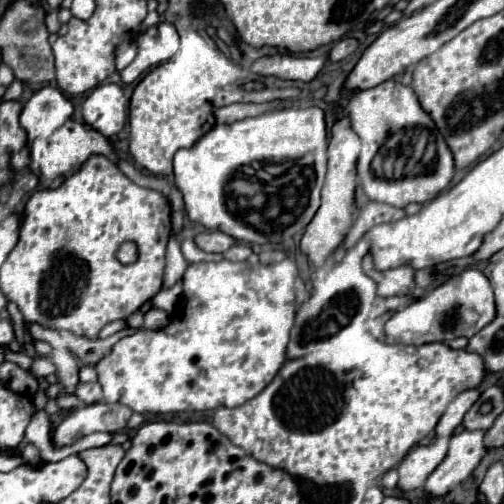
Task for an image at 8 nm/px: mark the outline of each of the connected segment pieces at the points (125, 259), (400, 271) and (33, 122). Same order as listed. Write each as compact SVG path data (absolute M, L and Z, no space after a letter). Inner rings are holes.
M123 242L117 250L117 260L121 264L133 264L137 260L137 246L135 242Z
M369 256L363 260L363 270L377 282L375 297L379 296L399 296L399 294L409 294L415 290L415 280L413 274L415 270L409 266L399 266L393 270L377 272L373 270L373 262Z
M43 88L37 94L31 96L31 100L25 104L23 112L21 112L21 126L29 132L29 142L35 140L37 136L49 136L53 134L53 130L61 128L67 120L73 120L73 104L67 100L57 88Z

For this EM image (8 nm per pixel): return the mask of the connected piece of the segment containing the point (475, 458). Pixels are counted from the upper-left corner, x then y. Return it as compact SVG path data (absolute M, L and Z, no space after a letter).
M461 430L451 436L447 456L429 474L425 482L425 492L429 498L441 498L455 490L487 454L483 446L483 430Z

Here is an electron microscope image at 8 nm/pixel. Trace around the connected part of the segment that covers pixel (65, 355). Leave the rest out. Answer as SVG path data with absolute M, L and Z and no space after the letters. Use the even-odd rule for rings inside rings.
M53 350L53 364L57 368L59 384L67 394L75 394L75 388L79 384L79 364L75 356L69 350Z

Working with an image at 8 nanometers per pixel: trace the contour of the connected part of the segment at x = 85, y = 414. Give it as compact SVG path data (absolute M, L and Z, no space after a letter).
M89 404L73 410L51 434L55 448L77 442L93 432L119 432L127 426L133 410L123 404Z

